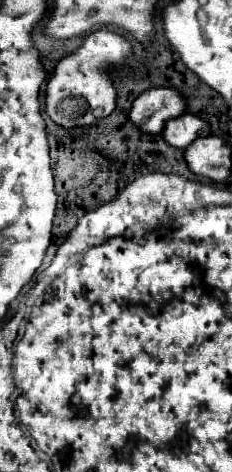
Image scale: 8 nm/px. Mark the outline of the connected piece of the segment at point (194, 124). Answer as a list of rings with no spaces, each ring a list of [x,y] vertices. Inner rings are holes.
[[[181,114],[165,124],[163,136],[175,148],[187,148],[193,140],[211,134],[211,124],[195,114]]]

